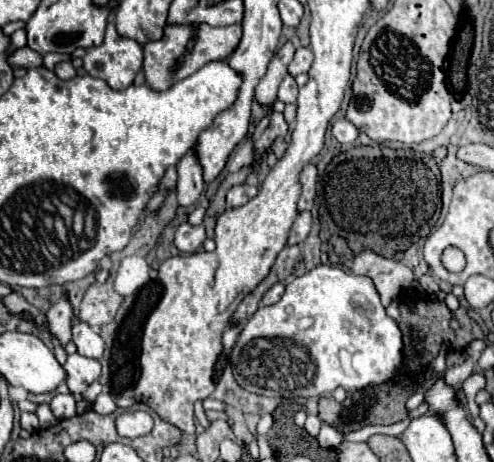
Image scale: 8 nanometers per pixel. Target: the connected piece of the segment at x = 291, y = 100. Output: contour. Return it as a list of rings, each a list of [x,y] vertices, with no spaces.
[[[291,74],[285,76],[285,80],[281,82],[279,86],[279,100],[285,102],[285,104],[295,104],[297,100],[297,84],[295,84],[295,78]]]

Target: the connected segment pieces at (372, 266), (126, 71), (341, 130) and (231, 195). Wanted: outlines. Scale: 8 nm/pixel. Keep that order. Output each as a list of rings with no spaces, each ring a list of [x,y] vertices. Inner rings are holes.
[[[363,250],[355,256],[351,270],[361,276],[373,278],[377,292],[381,294],[381,302],[389,306],[393,296],[407,290],[413,282],[411,268],[405,268],[403,262],[395,258],[383,258],[371,250]]]
[[[113,22],[101,46],[89,48],[83,56],[83,68],[89,76],[105,80],[113,90],[125,90],[133,84],[143,64],[143,48],[125,36],[119,36]]]
[[[337,120],[333,124],[331,132],[341,144],[351,144],[351,142],[355,142],[359,138],[359,130],[349,120]]]
[[[245,182],[245,184],[233,186],[233,188],[227,192],[227,208],[243,206],[243,204],[247,204],[255,194],[257,194],[257,186],[255,186],[255,184]]]

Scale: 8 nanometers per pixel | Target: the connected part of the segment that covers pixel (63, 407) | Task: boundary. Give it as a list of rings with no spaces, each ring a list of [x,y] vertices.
[[[55,394],[49,402],[49,408],[57,420],[75,416],[75,398],[73,394]]]

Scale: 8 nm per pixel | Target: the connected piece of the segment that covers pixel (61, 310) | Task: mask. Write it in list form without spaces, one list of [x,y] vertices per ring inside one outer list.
[[[65,294],[46,313],[50,333],[57,336],[63,346],[71,340],[71,316],[73,306]]]

